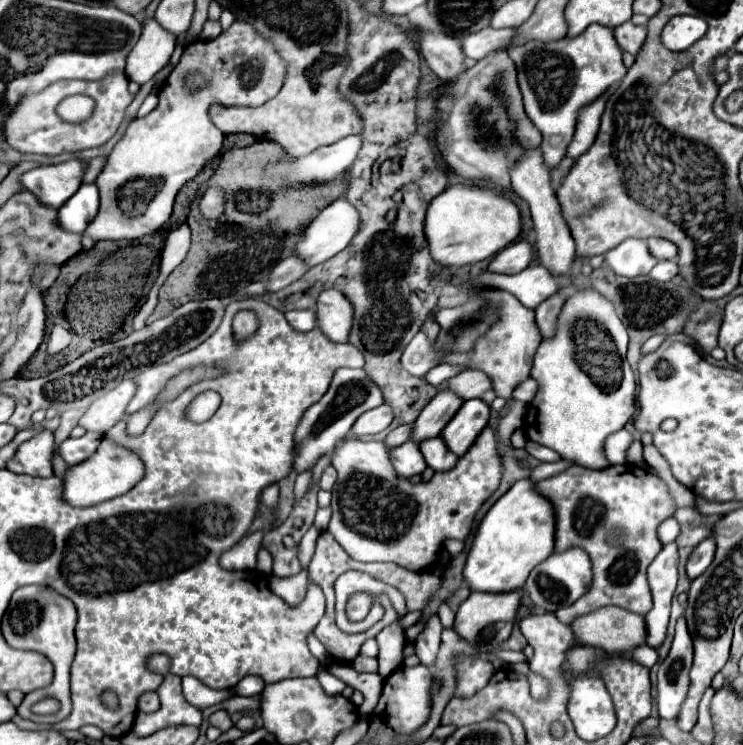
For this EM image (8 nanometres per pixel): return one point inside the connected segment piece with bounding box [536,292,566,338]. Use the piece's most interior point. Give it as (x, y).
(546, 314)

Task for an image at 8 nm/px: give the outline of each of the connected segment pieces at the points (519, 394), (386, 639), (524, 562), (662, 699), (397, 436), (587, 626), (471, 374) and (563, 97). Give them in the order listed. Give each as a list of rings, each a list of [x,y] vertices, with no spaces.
[[[528,378],[528,380],[524,380],[522,384],[516,386],[516,390],[514,390],[512,396],[514,396],[514,400],[520,400],[520,402],[528,404],[528,402],[534,398],[536,390],[538,390],[538,384],[536,384],[532,378]]]
[[[398,622],[390,624],[388,628],[384,628],[378,636],[378,662],[380,662],[380,676],[390,676],[396,668],[402,666],[402,648],[404,648],[404,630],[400,628]]]
[[[518,480],[480,520],[464,566],[464,582],[472,592],[522,590],[530,570],[554,550],[552,504],[532,488],[530,480]]]
[[[680,616],[676,622],[676,634],[674,634],[670,654],[658,668],[658,714],[660,718],[674,720],[678,716],[680,704],[684,702],[689,689],[692,658],[694,658],[692,638],[686,628],[684,616]]]
[[[408,424],[392,430],[392,432],[384,438],[384,444],[388,444],[388,448],[396,448],[396,446],[404,444],[404,442],[408,440],[408,436],[410,436],[410,430],[412,430],[412,428],[410,428]]]
[[[604,606],[596,612],[588,612],[570,624],[576,638],[598,646],[609,653],[632,651],[640,644],[646,644],[648,628],[644,616]]]
[[[464,370],[464,372],[460,372],[460,376],[454,376],[452,380],[446,380],[444,384],[440,384],[438,392],[440,390],[452,390],[462,400],[480,398],[486,404],[492,404],[494,396],[496,396],[494,390],[492,390],[490,378],[484,372],[476,372],[476,370]]]
[[[592,24],[588,26],[580,36],[576,38],[562,38],[558,42],[526,42],[524,46],[514,46],[512,48],[512,36],[514,30],[494,30],[494,28],[484,28],[480,32],[468,34],[462,40],[462,52],[468,58],[480,60],[484,58],[490,50],[496,48],[506,48],[512,60],[516,62],[518,68],[518,84],[524,96],[524,108],[530,120],[540,128],[544,142],[540,146],[544,164],[548,168],[554,168],[566,152],[566,146],[572,140],[574,126],[576,126],[576,116],[578,110],[592,100],[596,100],[604,90],[610,86],[618,84],[624,74],[626,66],[622,64],[622,50],[616,44],[612,30]]]

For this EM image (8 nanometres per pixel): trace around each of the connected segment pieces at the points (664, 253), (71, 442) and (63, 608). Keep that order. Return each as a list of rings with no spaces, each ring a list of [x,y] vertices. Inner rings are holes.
[[[648,238],[648,248],[658,260],[672,260],[678,254],[676,244],[672,244],[670,240],[664,240],[664,238]]]
[[[86,432],[82,438],[66,438],[60,446],[58,446],[58,454],[64,458],[66,464],[80,464],[82,460],[86,460],[102,442],[102,434],[100,432]]]
[[[22,586],[14,592],[10,606],[2,618],[2,634],[6,638],[6,642],[12,648],[20,648],[20,650],[34,650],[40,652],[44,656],[50,658],[50,662],[54,664],[54,680],[50,686],[34,690],[30,694],[24,696],[22,704],[18,706],[18,714],[22,718],[40,722],[40,724],[54,724],[64,720],[70,710],[70,664],[76,652],[76,638],[74,638],[74,626],[76,626],[76,608],[72,604],[72,600],[68,600],[66,596],[60,596],[56,590],[48,588],[48,586]],[[44,698],[56,698],[60,702],[60,710],[56,712],[56,716],[48,714],[34,714],[32,706]]]

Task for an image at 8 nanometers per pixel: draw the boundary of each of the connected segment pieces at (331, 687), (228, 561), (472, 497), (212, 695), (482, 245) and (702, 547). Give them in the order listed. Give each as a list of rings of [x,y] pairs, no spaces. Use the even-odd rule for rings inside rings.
[[[324,670],[324,672],[320,672],[318,674],[318,680],[320,680],[320,684],[322,684],[322,688],[326,690],[326,694],[342,694],[342,690],[346,688],[346,684],[342,682],[342,680],[338,680],[336,676],[332,676],[328,670]]]
[[[258,530],[224,552],[219,561],[222,568],[230,571],[254,570],[263,536],[264,530]]]
[[[490,426],[480,432],[476,444],[468,448],[468,452],[456,462],[452,470],[434,474],[430,482],[410,484],[410,480],[396,476],[388,458],[388,448],[382,442],[362,442],[352,436],[346,436],[340,440],[340,444],[336,444],[332,466],[338,472],[338,480],[332,488],[332,520],[328,532],[348,552],[348,556],[358,562],[394,562],[408,570],[430,568],[438,558],[438,550],[444,538],[464,540],[470,532],[474,514],[498,488],[502,478],[502,460],[498,454],[494,430]]]
[[[186,676],[182,678],[182,688],[184,688],[184,698],[196,706],[196,708],[208,708],[214,704],[220,704],[222,700],[234,696],[234,690],[210,690],[208,686],[204,686],[198,678]]]
[[[450,186],[438,194],[424,218],[424,236],[430,248],[430,256],[436,264],[456,270],[466,264],[474,264],[492,258],[506,248],[520,234],[520,212],[504,196],[490,188],[478,186]]]
[[[712,536],[704,538],[704,540],[694,548],[694,552],[690,554],[688,564],[686,564],[686,574],[688,574],[690,580],[698,578],[698,576],[710,566],[710,562],[712,562],[712,558],[714,558],[714,552],[716,552],[716,540],[714,540]]]

